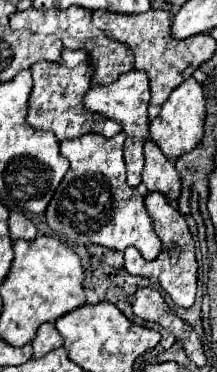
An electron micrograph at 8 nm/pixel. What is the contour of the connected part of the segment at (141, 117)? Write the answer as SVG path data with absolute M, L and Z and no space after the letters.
M132 70L120 76L116 82L108 86L92 86L86 96L84 96L84 106L92 112L98 112L122 126L126 132L126 142L124 142L124 162L128 168L128 184L136 188L140 184L140 174L144 168L144 156L142 156L142 144L148 138L148 100L150 100L150 86L148 86L148 76L144 72Z

